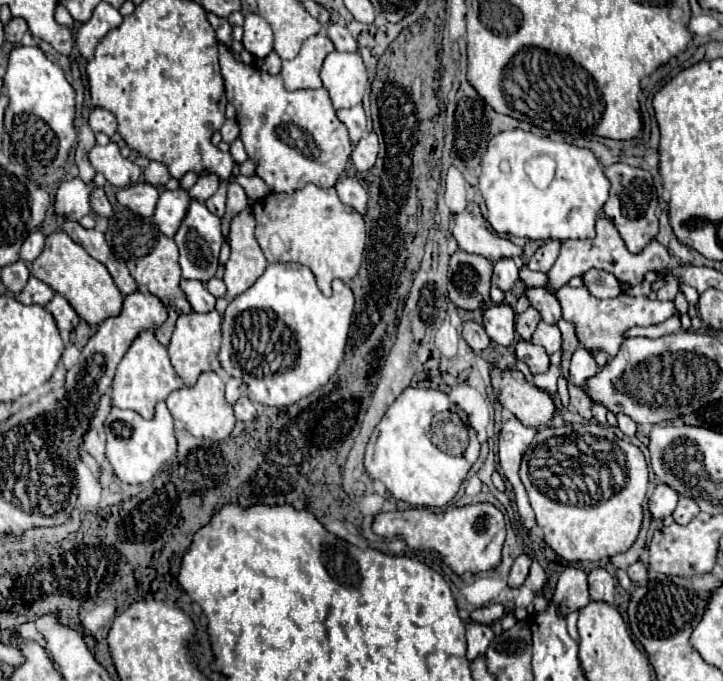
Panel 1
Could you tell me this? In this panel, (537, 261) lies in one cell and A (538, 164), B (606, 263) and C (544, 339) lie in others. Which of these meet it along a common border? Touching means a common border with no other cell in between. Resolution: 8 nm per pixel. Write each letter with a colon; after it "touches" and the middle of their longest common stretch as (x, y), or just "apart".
A: touches (553, 239)
B: touches (557, 258)
C: apart

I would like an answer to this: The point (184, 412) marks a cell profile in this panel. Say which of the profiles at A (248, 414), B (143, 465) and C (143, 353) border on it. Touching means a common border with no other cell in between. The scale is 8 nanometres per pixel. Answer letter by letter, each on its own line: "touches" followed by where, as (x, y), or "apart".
A: touches (234, 414)
B: touches (170, 413)
C: touches (172, 392)

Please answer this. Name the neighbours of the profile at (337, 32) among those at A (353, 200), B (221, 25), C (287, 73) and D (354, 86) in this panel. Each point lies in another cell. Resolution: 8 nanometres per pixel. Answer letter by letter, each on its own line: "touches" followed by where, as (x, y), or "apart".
A: apart
B: apart
C: touches (329, 39)
D: touches (345, 51)

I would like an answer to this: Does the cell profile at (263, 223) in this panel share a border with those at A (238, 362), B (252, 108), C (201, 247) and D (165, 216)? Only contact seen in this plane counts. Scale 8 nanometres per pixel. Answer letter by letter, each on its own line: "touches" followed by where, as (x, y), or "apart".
A: touches (314, 276)
B: touches (302, 188)
C: apart
D: apart

